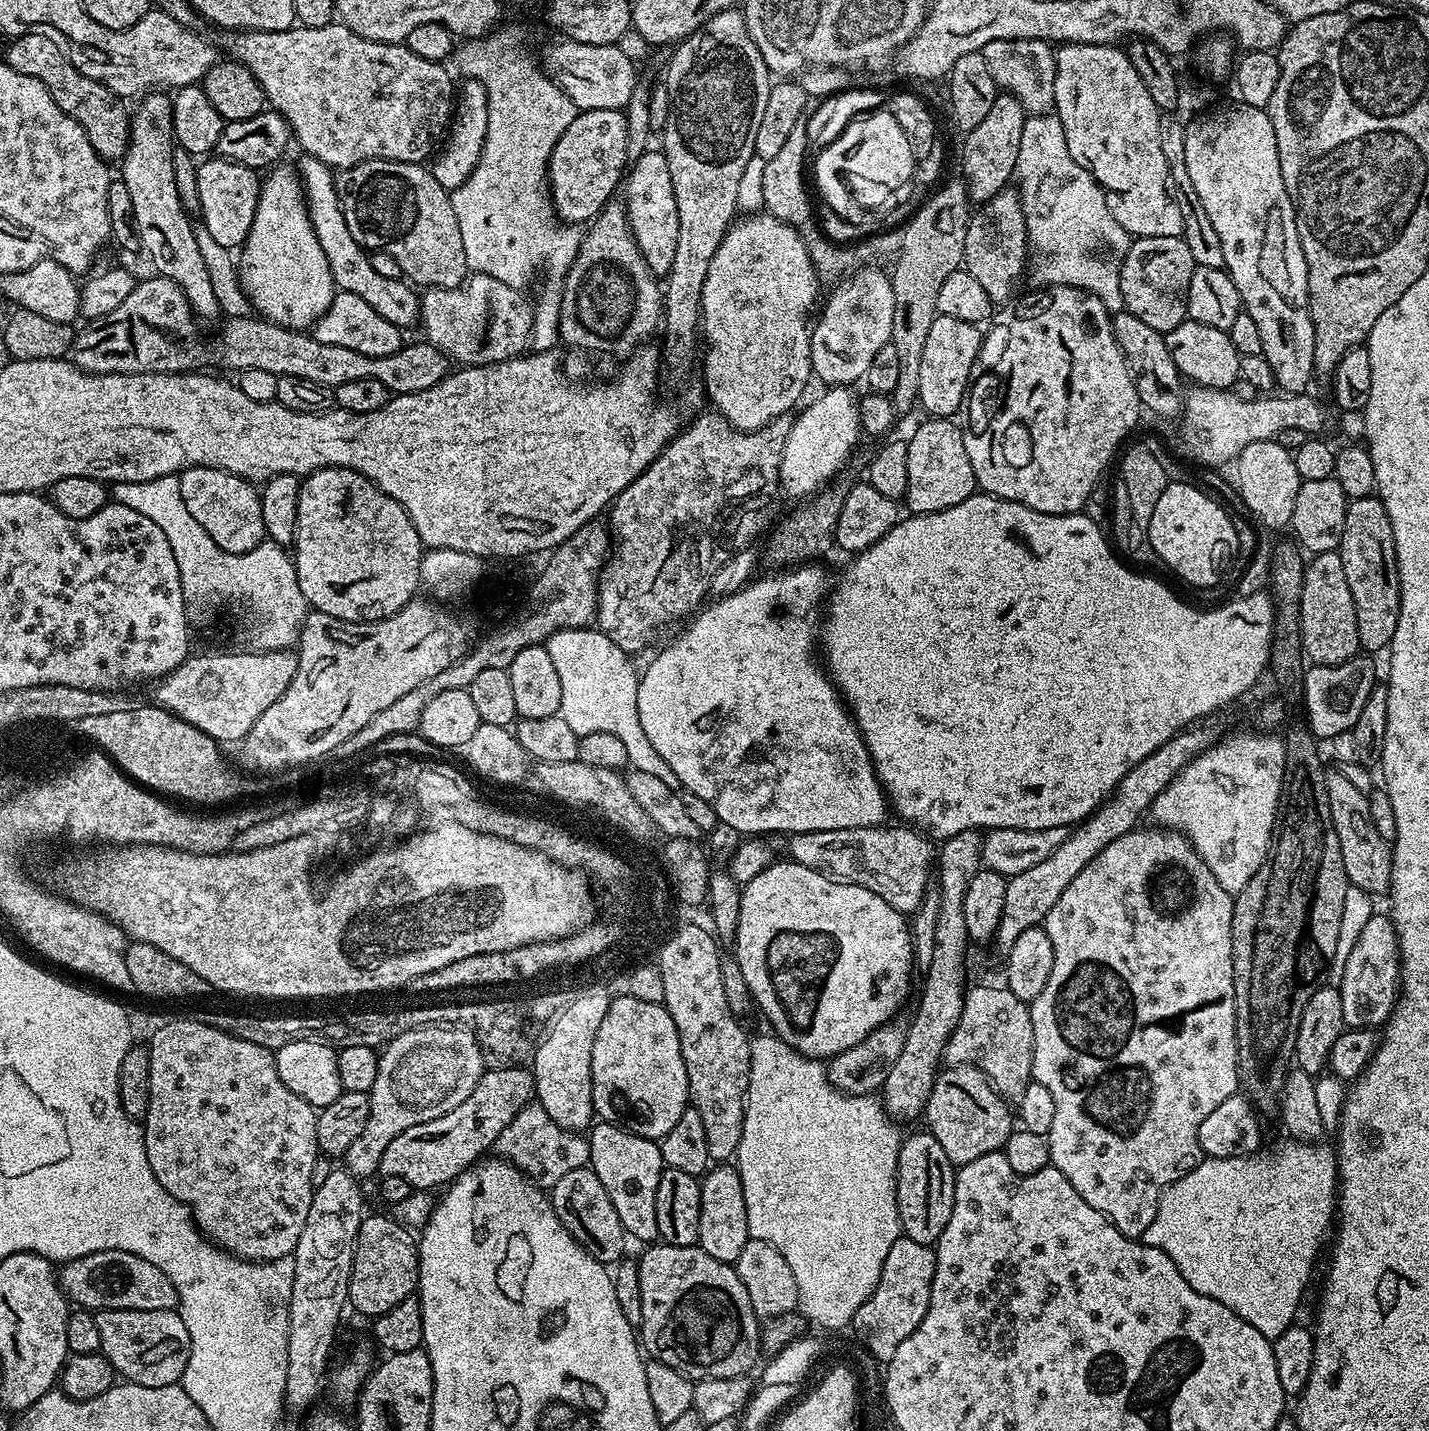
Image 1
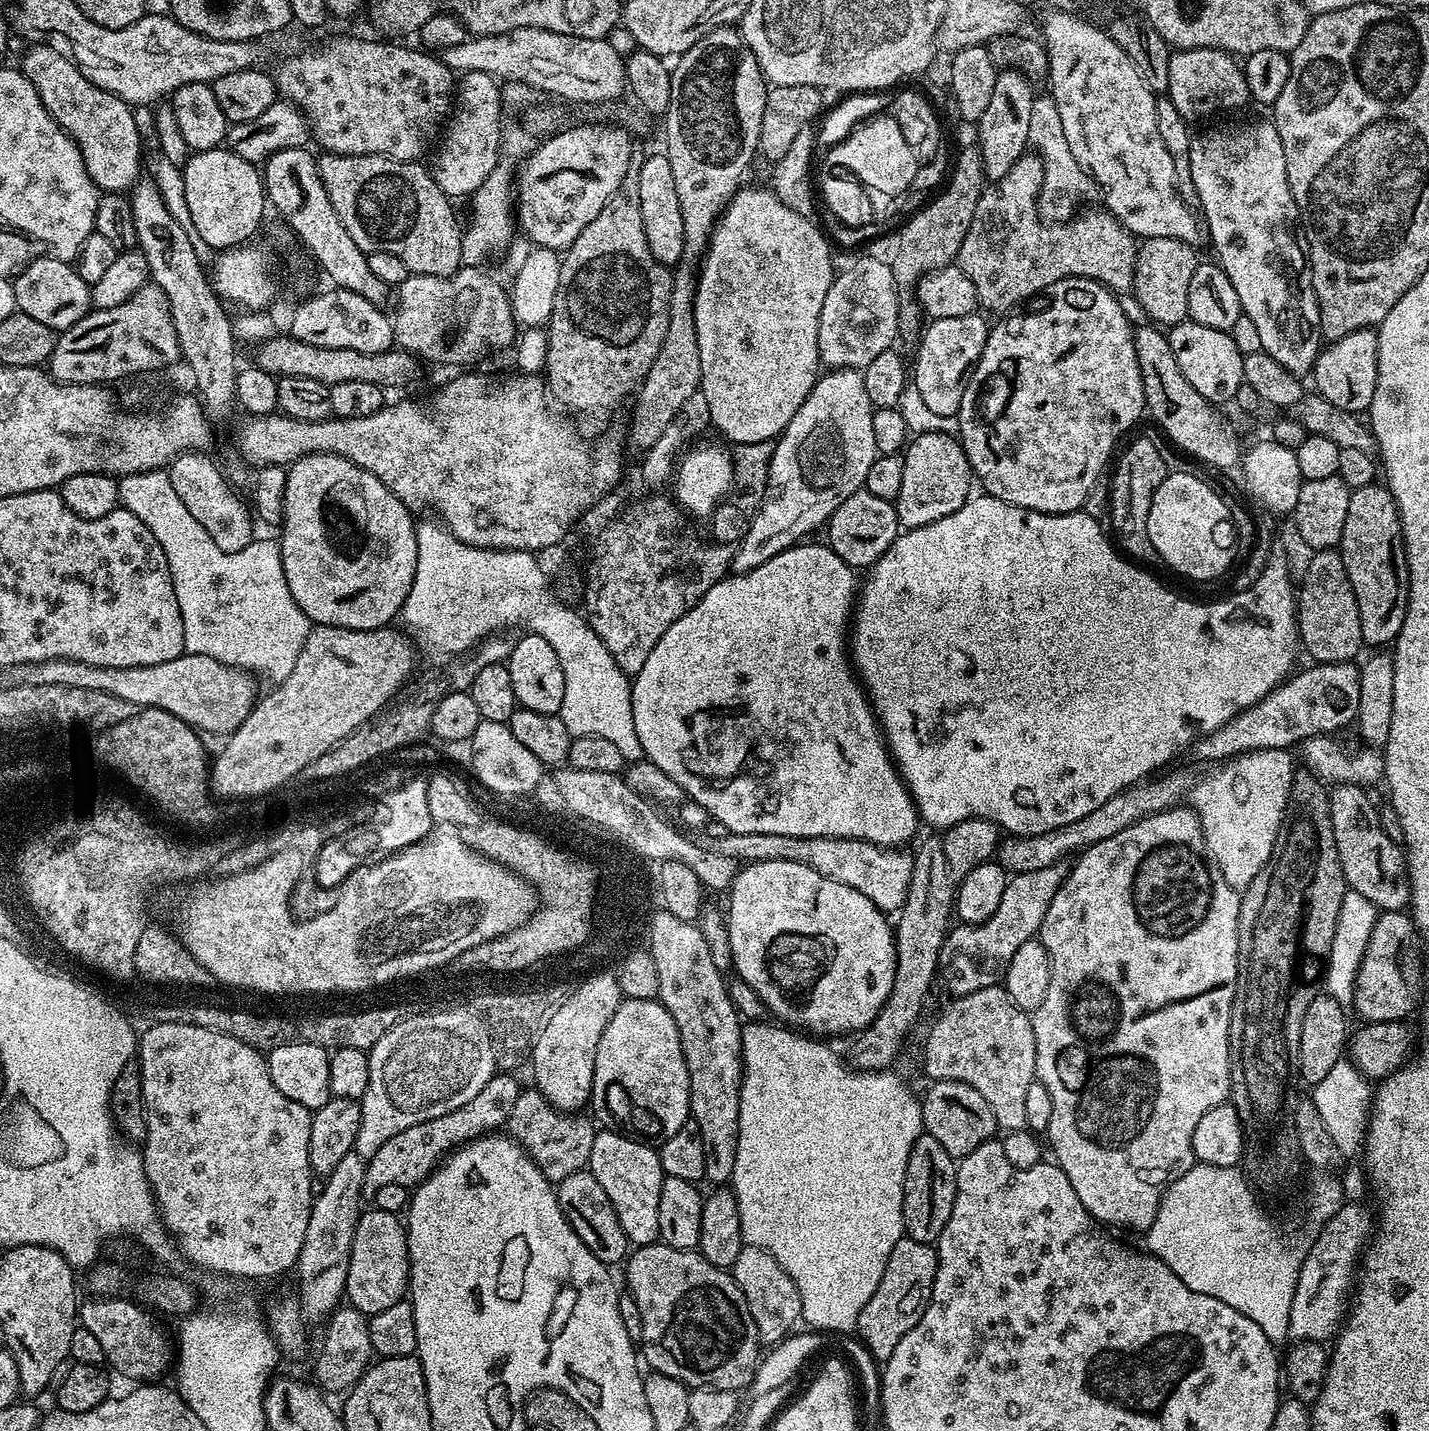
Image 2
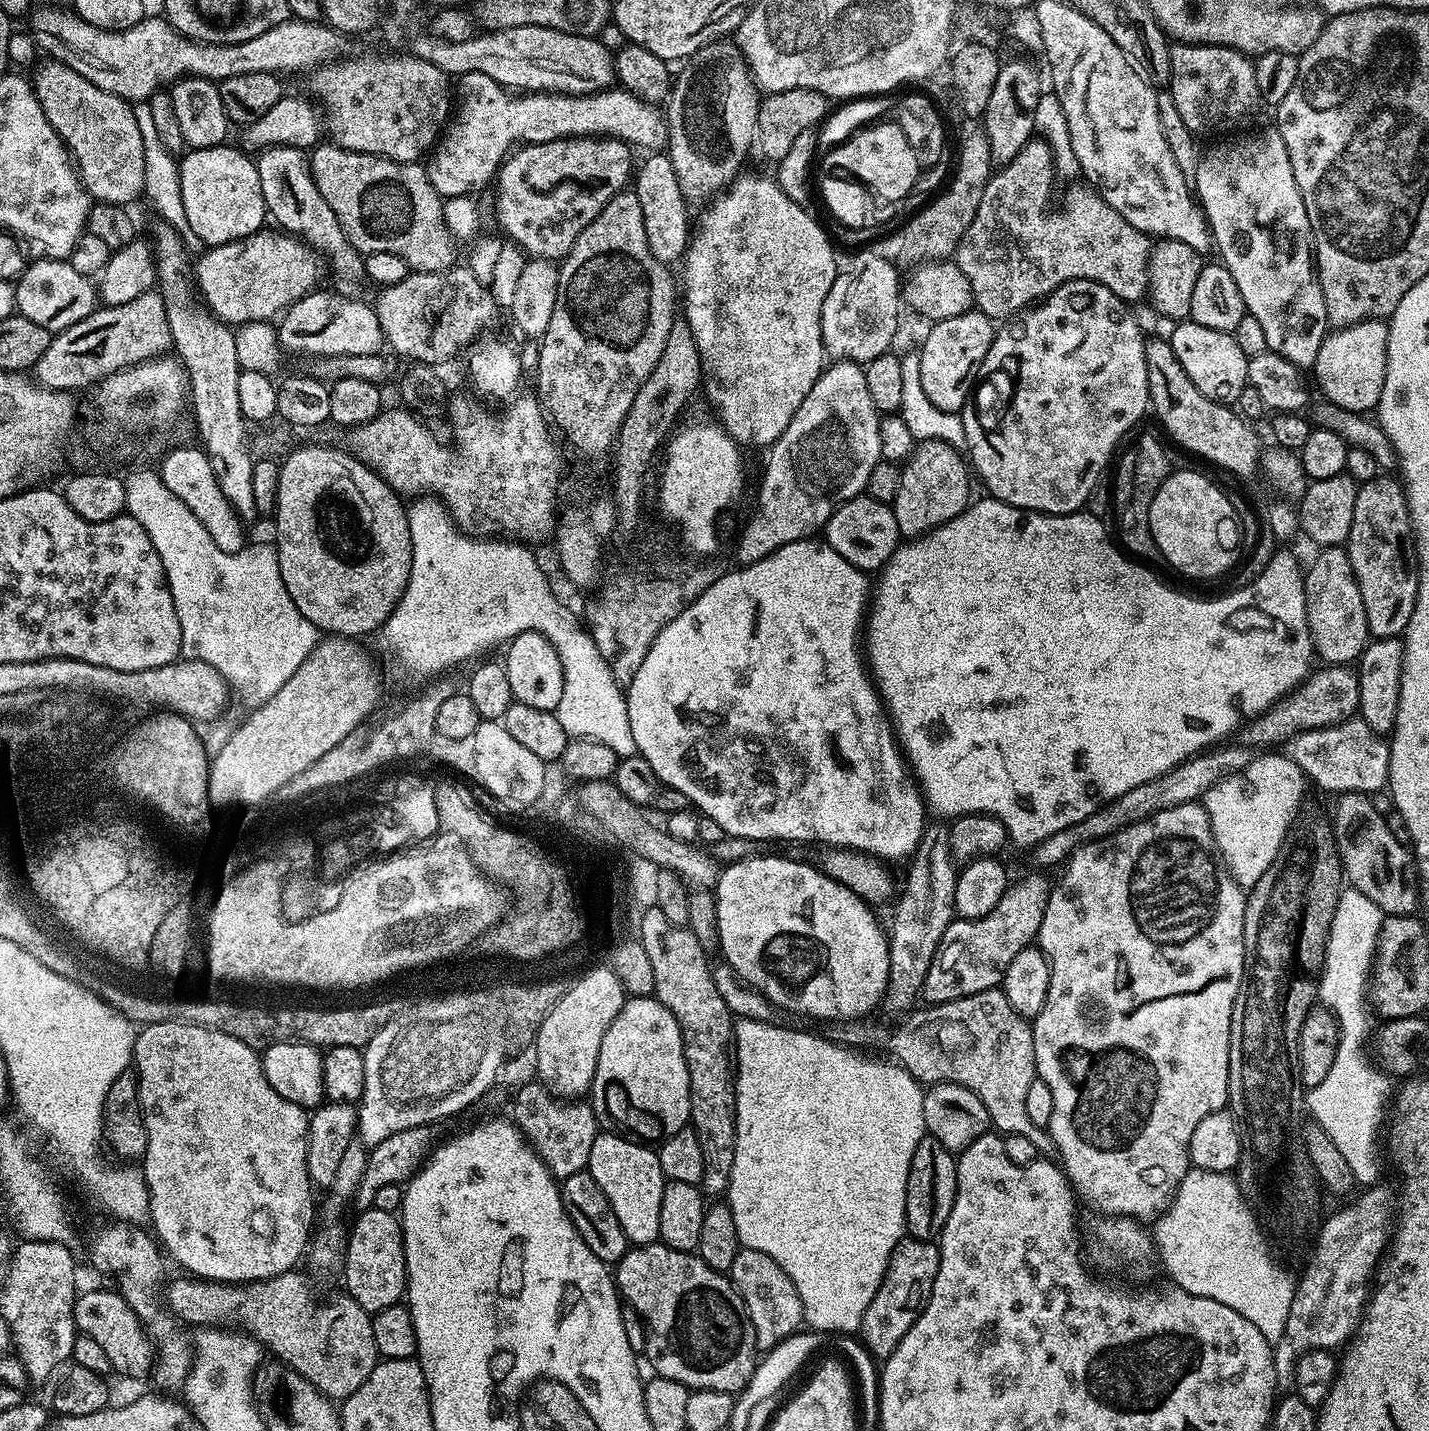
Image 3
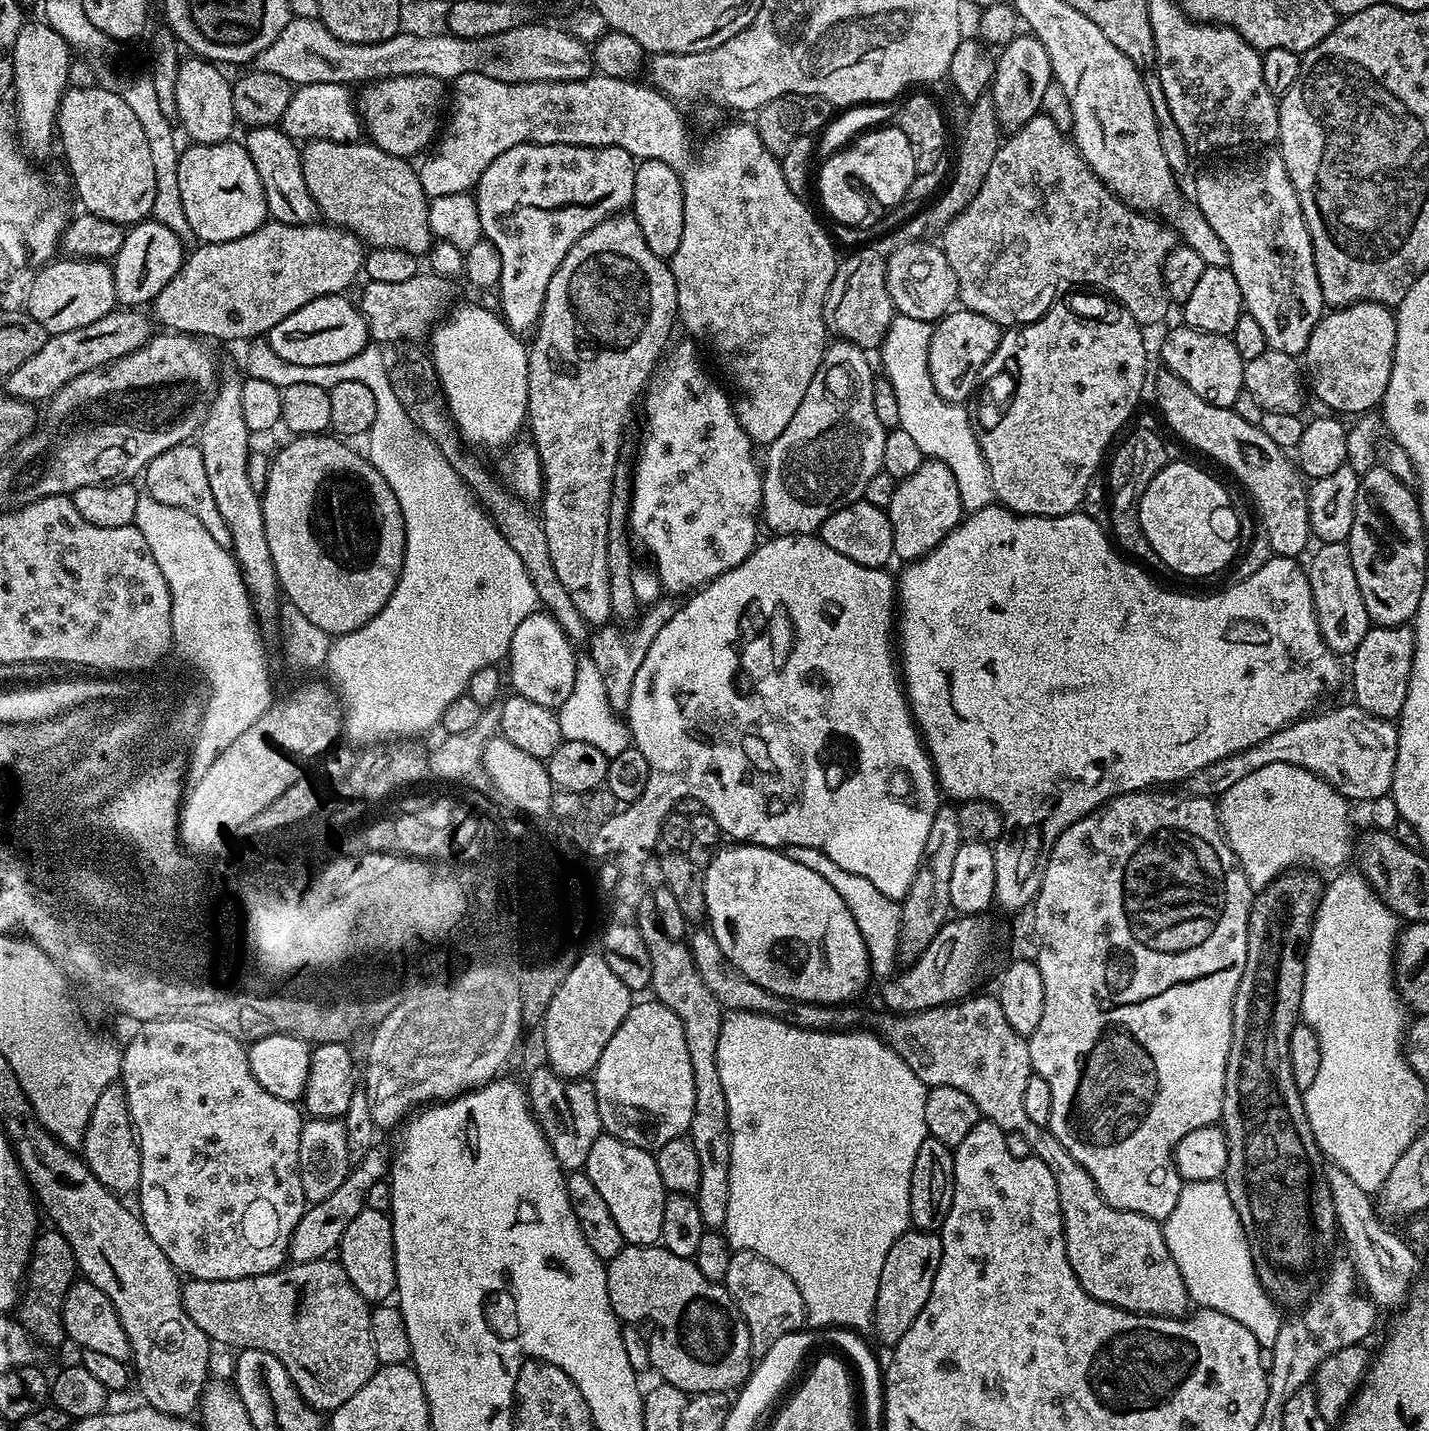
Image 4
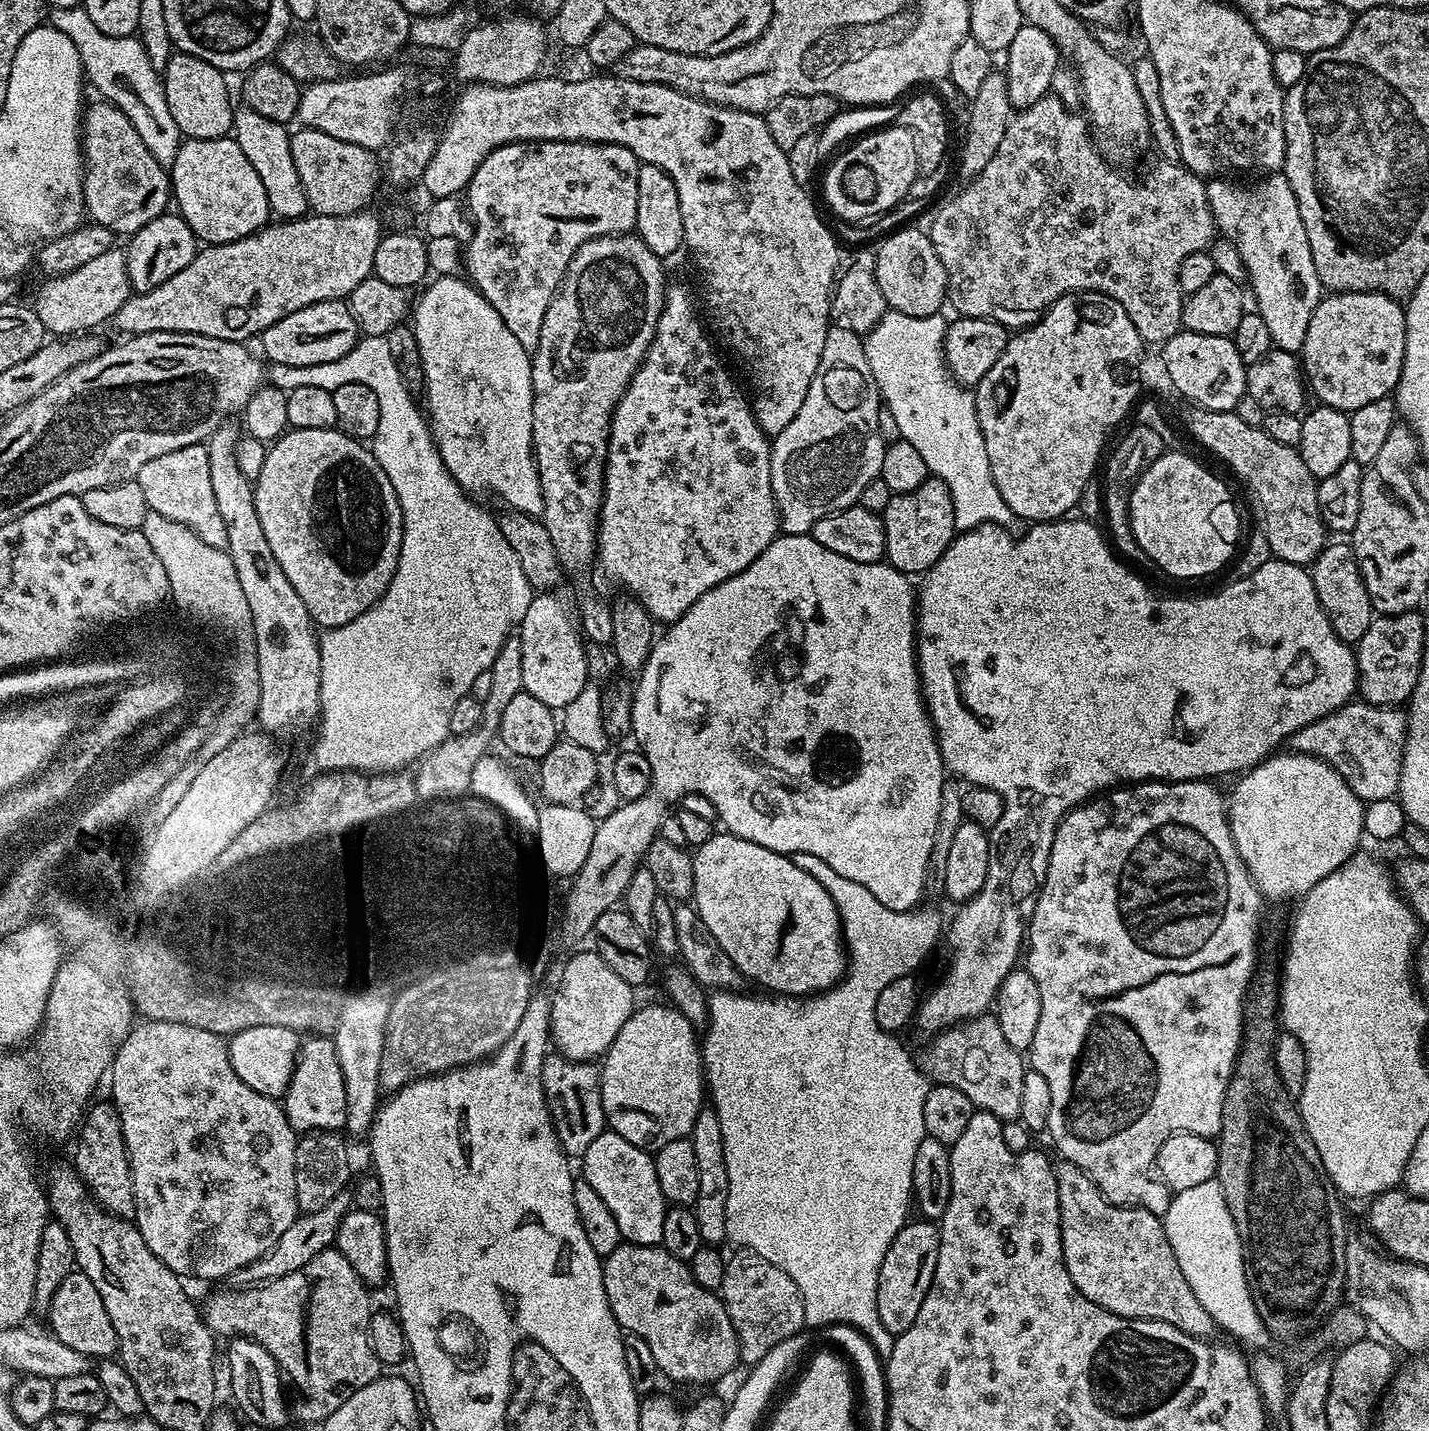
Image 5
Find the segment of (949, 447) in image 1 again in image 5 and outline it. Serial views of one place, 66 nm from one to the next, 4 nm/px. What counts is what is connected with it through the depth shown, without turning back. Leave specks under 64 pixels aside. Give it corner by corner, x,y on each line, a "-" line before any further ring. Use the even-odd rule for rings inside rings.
935,478
922,482
918,490
910,490
901,496
893,494
882,513
882,519
886,534
884,555
887,563
905,574
927,572
934,566
934,562
938,562
938,558
942,558
950,542
958,535
950,490

